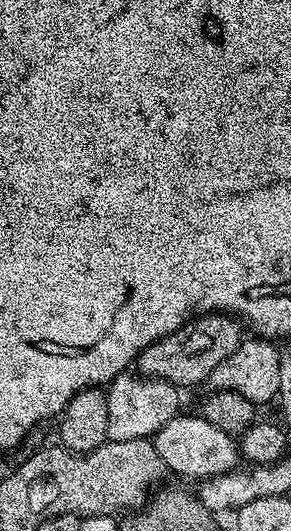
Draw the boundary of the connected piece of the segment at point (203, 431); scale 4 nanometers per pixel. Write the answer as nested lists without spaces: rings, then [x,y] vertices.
[[[188,412],[178,414],[170,422],[163,424],[163,428],[159,428],[159,432],[151,439],[155,452],[159,452],[163,460],[166,471],[173,473],[174,470],[181,478],[204,480],[238,469],[242,457],[234,435],[223,432],[222,428],[194,414]]]

